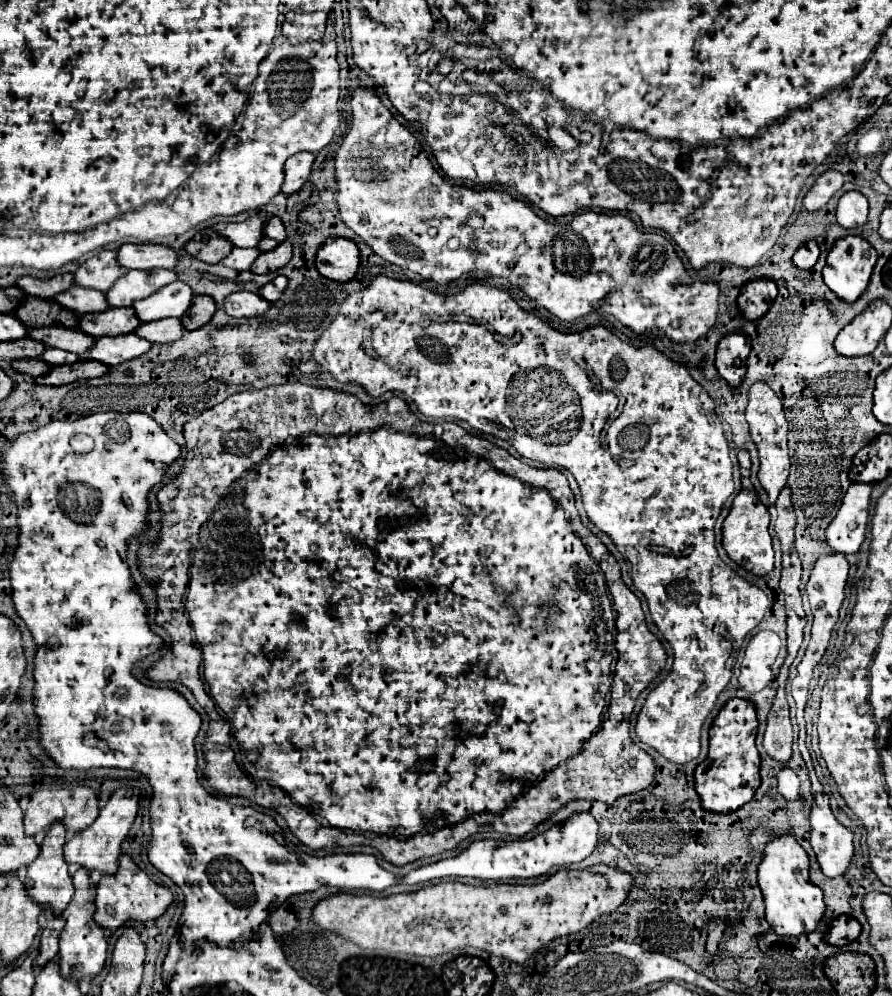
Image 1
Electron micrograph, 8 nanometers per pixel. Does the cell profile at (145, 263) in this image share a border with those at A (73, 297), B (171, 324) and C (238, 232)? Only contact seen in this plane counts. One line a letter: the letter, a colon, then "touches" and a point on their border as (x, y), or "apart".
A: apart
B: apart
C: apart

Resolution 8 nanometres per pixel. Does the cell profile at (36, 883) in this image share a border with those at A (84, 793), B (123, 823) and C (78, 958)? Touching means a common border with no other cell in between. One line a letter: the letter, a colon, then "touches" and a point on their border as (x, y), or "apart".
A: touches (58, 821)
B: touches (63, 853)
C: touches (72, 897)

